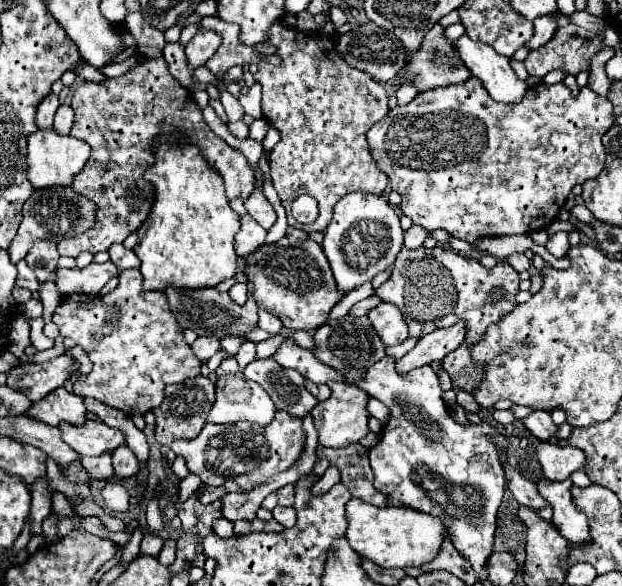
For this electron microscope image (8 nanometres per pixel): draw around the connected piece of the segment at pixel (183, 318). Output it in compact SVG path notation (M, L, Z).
M169 287L165 291L169 309L177 317L177 323L181 323L183 329L193 329L197 335L211 335L221 339L223 331L239 331L239 327L253 331L257 329L259 315L257 315L257 303L249 297L245 305L237 305L229 293L221 293L215 287L203 287L197 291L177 291L177 287Z

